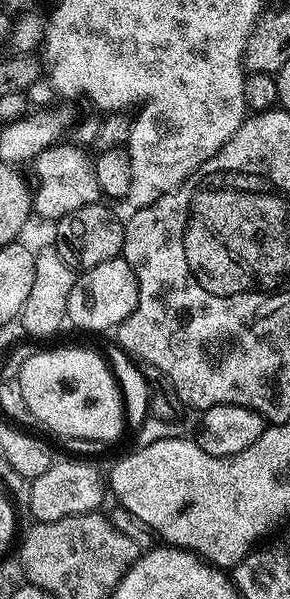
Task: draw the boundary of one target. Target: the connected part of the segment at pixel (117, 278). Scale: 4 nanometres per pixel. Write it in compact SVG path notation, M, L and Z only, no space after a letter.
M122 255L114 256L109 262L101 262L101 266L80 271L75 278L73 294L69 294L67 320L75 328L84 328L87 332L103 332L119 327L139 301L139 280L133 274L129 262Z

